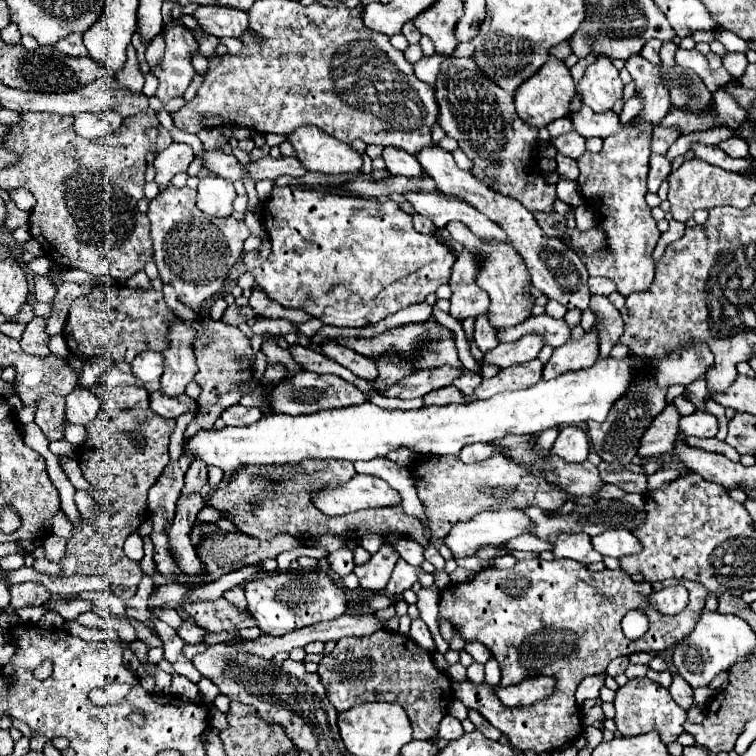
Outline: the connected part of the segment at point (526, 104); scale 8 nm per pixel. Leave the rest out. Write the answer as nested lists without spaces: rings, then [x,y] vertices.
[[[550,57],[524,85],[520,85],[520,89],[516,89],[514,105],[516,105],[518,117],[524,123],[540,129],[540,127],[546,127],[548,123],[552,123],[560,117],[566,117],[568,115],[568,105],[570,105],[574,95],[576,95],[576,85],[570,77],[568,67],[562,61]]]

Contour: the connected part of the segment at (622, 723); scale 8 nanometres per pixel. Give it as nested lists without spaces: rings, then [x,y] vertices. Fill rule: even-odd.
[[[648,677],[630,679],[624,687],[620,687],[616,691],[614,705],[616,705],[614,721],[622,735],[640,735],[640,733],[648,733],[648,731],[658,731],[662,735],[664,743],[672,743],[684,733],[682,725],[686,721],[686,711],[674,703],[668,689],[650,681]]]

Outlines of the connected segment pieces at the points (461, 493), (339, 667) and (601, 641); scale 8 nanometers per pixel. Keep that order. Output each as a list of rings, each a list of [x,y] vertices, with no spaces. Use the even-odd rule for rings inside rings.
[[[452,455],[452,457],[440,457],[438,461],[434,459],[418,459],[414,467],[410,467],[410,475],[412,479],[416,481],[416,491],[418,491],[418,497],[424,505],[424,511],[428,515],[428,527],[430,527],[430,535],[432,539],[442,539],[444,533],[448,533],[452,529],[454,523],[458,521],[470,521],[476,513],[480,511],[496,511],[496,509],[526,509],[530,505],[538,505],[542,509],[548,509],[548,511],[556,511],[560,509],[564,503],[566,503],[566,491],[562,491],[558,485],[552,485],[548,481],[544,481],[542,477],[534,477],[530,475],[524,467],[516,465],[514,461],[510,461],[508,457],[502,457],[502,455],[492,455],[480,463],[472,463],[472,465],[466,465],[460,461],[460,457]]]
[[[386,629],[368,637],[340,639],[336,649],[320,661],[318,675],[326,687],[328,701],[338,713],[368,701],[398,703],[412,721],[414,739],[436,739],[440,719],[454,701],[450,677],[434,667],[432,655],[410,637]]]
[[[526,559],[518,561],[512,569],[486,567],[468,583],[446,587],[440,593],[438,617],[446,617],[464,641],[480,641],[492,657],[496,657],[502,669],[500,687],[518,685],[526,677],[536,675],[556,679],[554,693],[530,707],[510,709],[500,703],[494,687],[488,687],[486,683],[474,687],[470,681],[454,687],[456,699],[468,709],[476,709],[484,715],[516,749],[550,753],[572,743],[582,733],[582,717],[576,715],[578,707],[574,691],[584,677],[604,673],[608,663],[622,655],[670,649],[694,629],[708,595],[708,591],[702,585],[696,585],[696,581],[685,580],[689,603],[680,615],[663,615],[644,601],[651,593],[677,584],[678,580],[674,578],[671,582],[634,583],[624,571],[604,569],[592,573],[578,561],[568,559]],[[637,607],[645,607],[647,614],[659,615],[648,615],[650,629],[640,639],[630,641],[622,633],[620,621],[626,611]]]

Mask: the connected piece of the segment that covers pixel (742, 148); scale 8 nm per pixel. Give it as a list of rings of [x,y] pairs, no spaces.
[[[730,137],[730,139],[722,141],[722,143],[718,143],[718,147],[720,147],[726,155],[730,155],[730,157],[748,157],[748,145],[746,145],[746,141],[740,139],[740,137]]]

